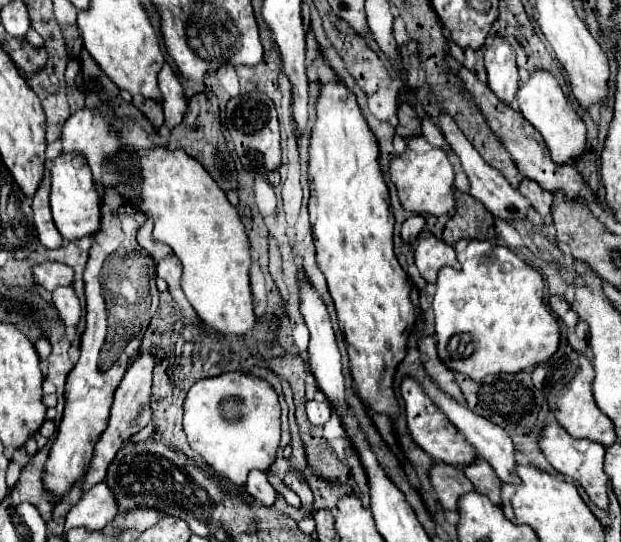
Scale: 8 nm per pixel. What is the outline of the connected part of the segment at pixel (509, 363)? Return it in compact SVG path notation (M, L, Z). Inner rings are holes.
M470 241L464 253L460 253L462 269L440 269L434 295L434 315L436 315L436 343L444 365L452 371L464 373L478 381L490 373L518 373L538 363L548 361L560 347L560 325L550 307L544 301L544 279L542 275L524 263L508 247L492 245L490 241ZM456 335L468 335L472 341L472 351L462 353L450 349L450 341Z

